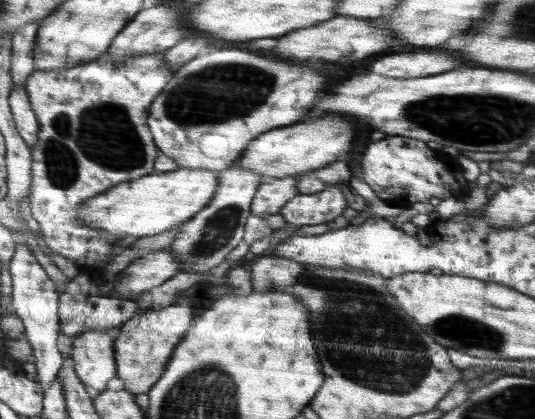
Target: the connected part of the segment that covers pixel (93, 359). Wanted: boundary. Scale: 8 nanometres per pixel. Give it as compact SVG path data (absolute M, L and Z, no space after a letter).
M85 331L74 337L73 350L70 359L73 363L73 369L82 383L89 387L94 387L100 392L103 392L109 379L116 377L116 353L113 353L113 339L109 337L109 332Z

